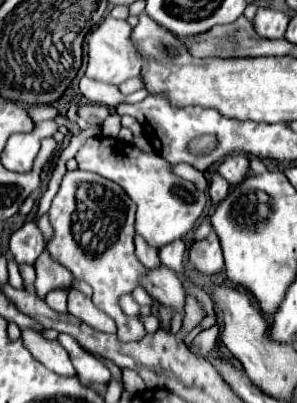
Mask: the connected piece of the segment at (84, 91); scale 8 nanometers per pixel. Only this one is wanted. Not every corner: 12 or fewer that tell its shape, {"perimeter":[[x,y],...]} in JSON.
{"perimeter":[[91,80],[79,82],[85,102],[109,108],[121,102],[141,102],[147,90],[123,96],[117,86]]}

